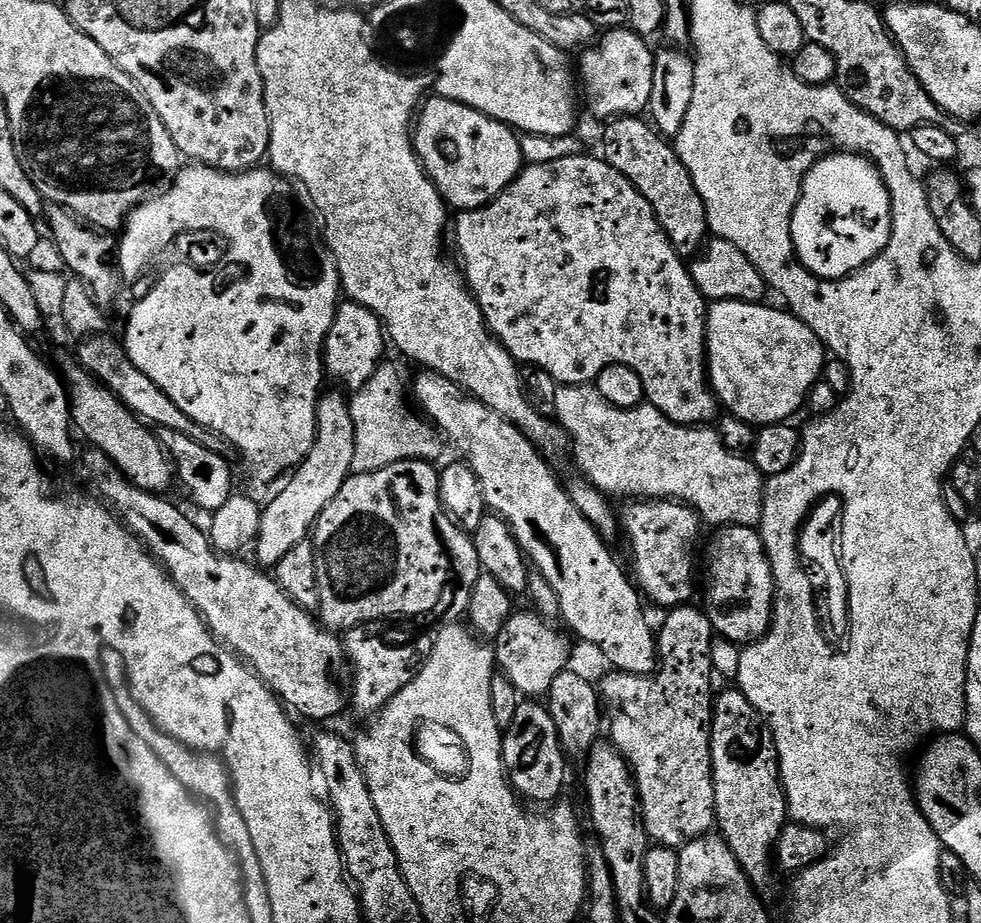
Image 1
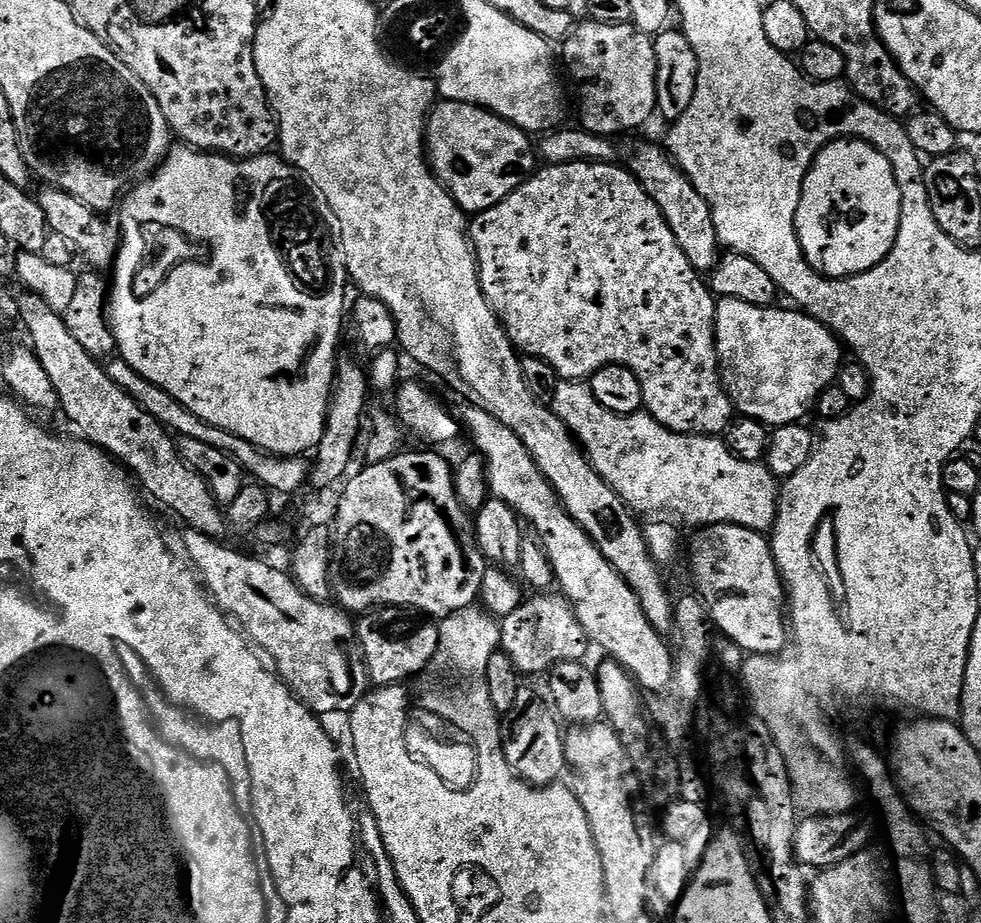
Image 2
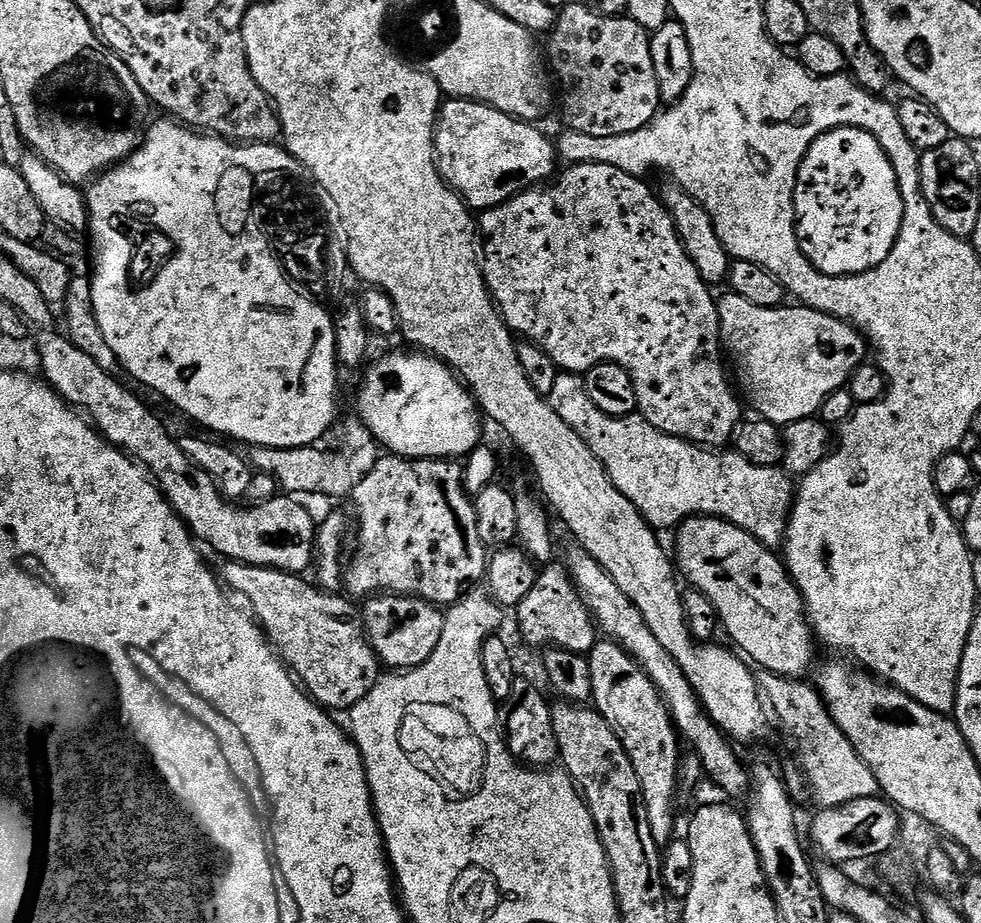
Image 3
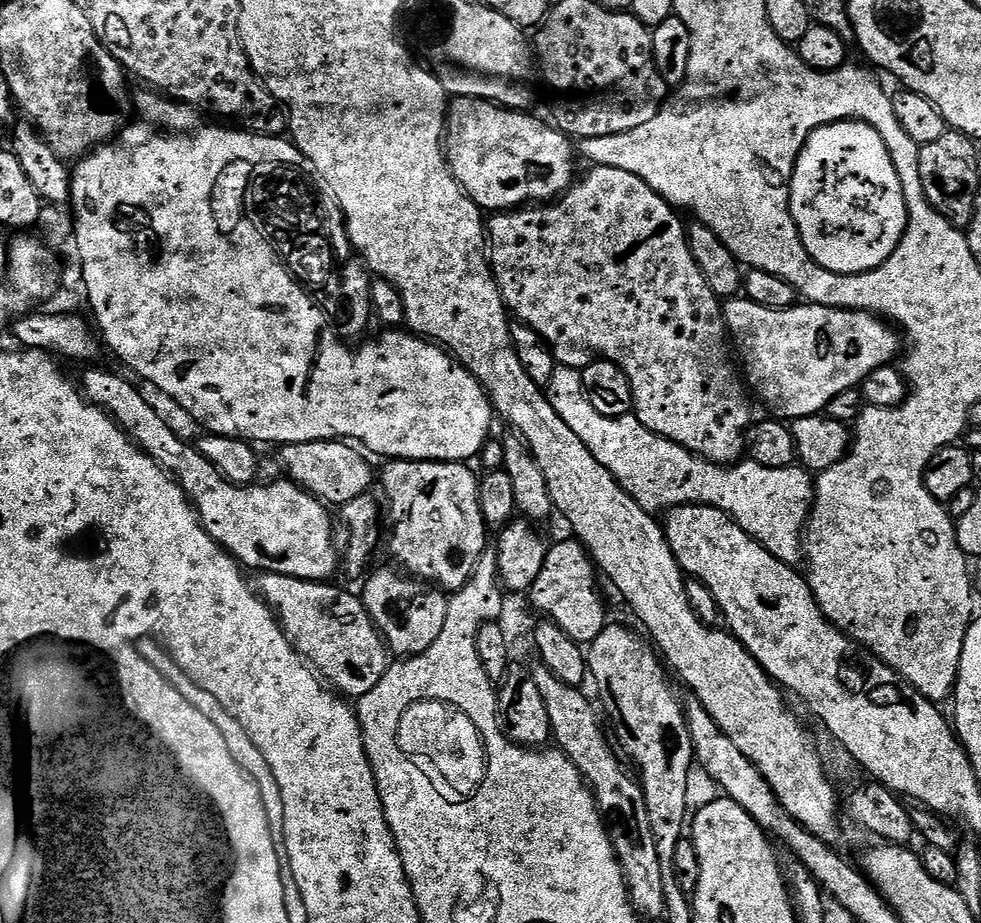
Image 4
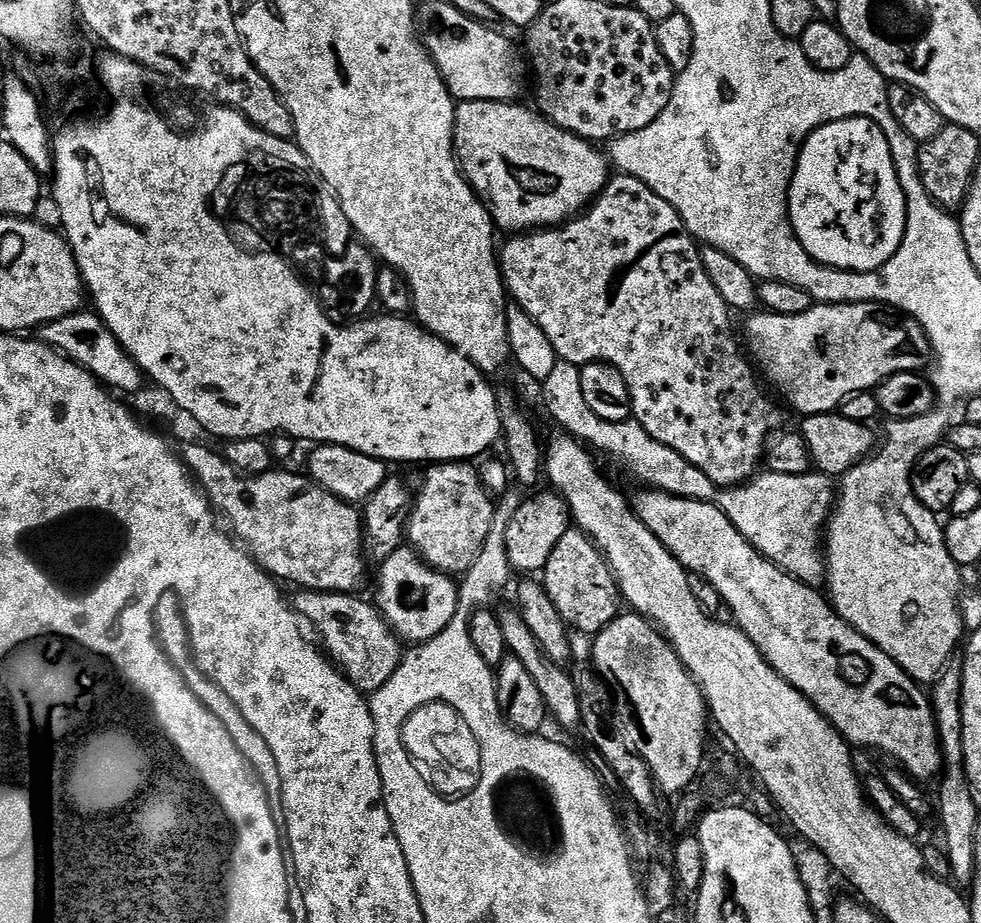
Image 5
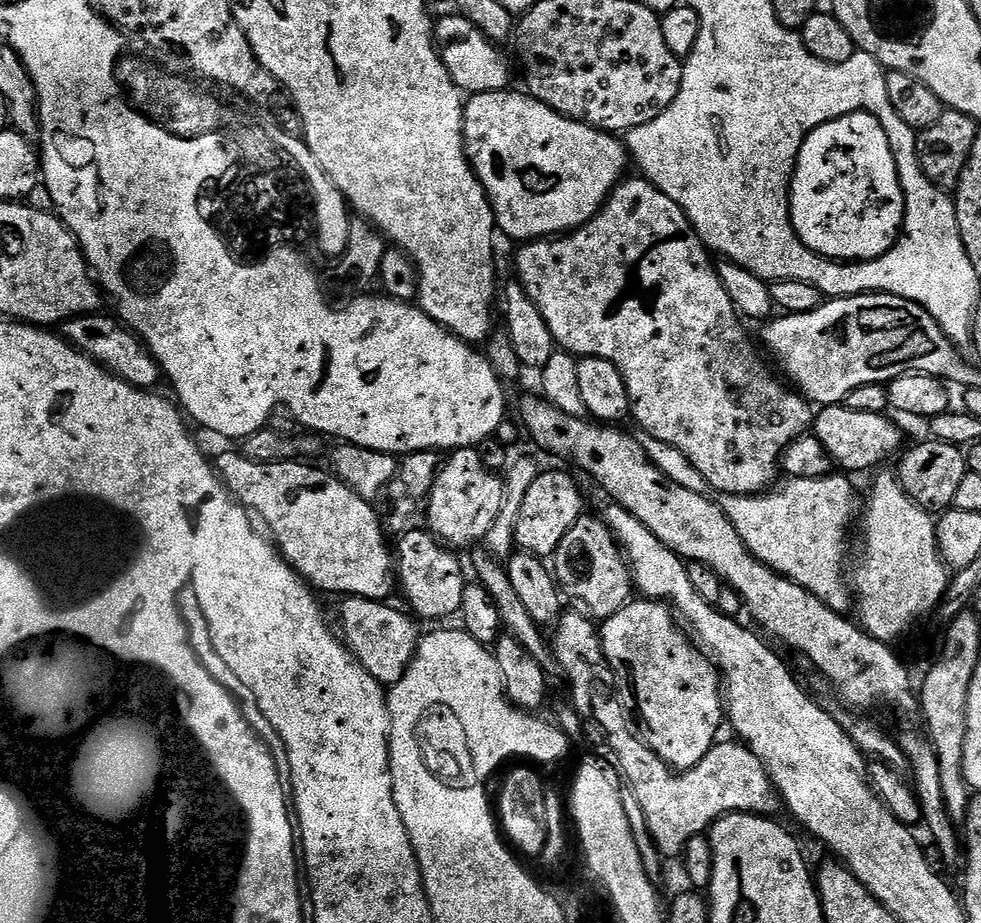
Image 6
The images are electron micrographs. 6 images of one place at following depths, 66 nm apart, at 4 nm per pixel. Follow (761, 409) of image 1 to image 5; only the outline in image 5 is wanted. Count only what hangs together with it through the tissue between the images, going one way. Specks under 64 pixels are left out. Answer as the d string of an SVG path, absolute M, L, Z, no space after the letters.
M817 303L802 314L783 316L760 310L745 320L748 321L744 324L743 339L751 359L764 367L763 379L776 384L777 390L788 399L789 406L797 408L801 417L837 411L850 393L875 389L887 376L899 372L920 372L932 356L928 336L920 323L886 304Z

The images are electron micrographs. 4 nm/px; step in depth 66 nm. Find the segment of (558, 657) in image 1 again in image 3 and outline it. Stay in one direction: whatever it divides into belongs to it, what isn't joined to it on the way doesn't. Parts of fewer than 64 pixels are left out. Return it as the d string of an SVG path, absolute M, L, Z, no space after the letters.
M552 562L539 569L534 590L522 598L514 610L514 616L528 644L544 644L543 646L587 654L598 643L598 625L592 619L592 611L580 597L580 592L572 581L572 573L563 563Z

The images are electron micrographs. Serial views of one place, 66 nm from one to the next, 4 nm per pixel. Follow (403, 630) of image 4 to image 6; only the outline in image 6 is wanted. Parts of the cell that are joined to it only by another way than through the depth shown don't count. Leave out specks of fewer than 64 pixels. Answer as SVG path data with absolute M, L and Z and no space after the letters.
M421 528L413 532L405 531L400 545L395 545L394 564L398 569L398 588L404 591L408 599L407 607L421 621L444 620L447 616L456 616L463 606L463 590L466 585L464 568L456 557L459 555L451 547L441 543L431 531Z

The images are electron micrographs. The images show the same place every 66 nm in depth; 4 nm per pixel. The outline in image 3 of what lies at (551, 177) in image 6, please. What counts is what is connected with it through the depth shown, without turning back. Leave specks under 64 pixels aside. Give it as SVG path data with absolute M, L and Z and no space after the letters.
M445 99L440 106L440 115L436 118L436 166L445 182L460 193L469 209L497 208L519 192L543 185L547 181L544 179L557 171L558 153L555 143L551 139L548 141L536 128L535 123L507 116L502 110L488 103L480 103L479 100Z

